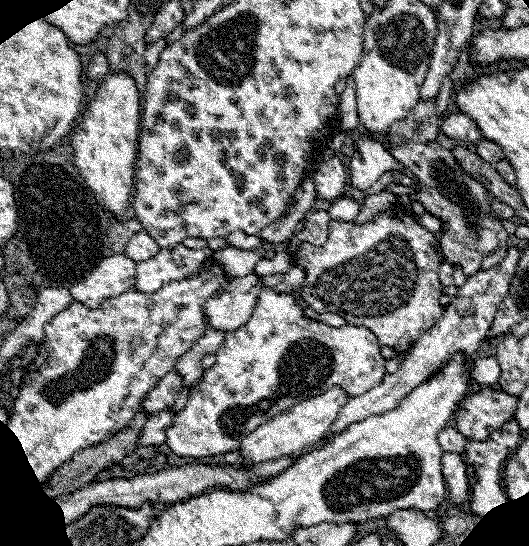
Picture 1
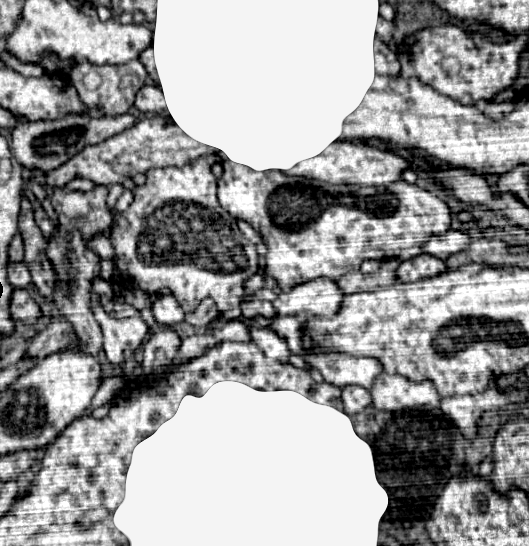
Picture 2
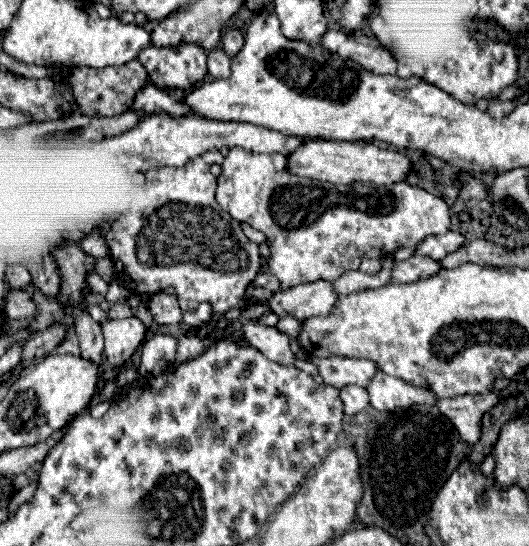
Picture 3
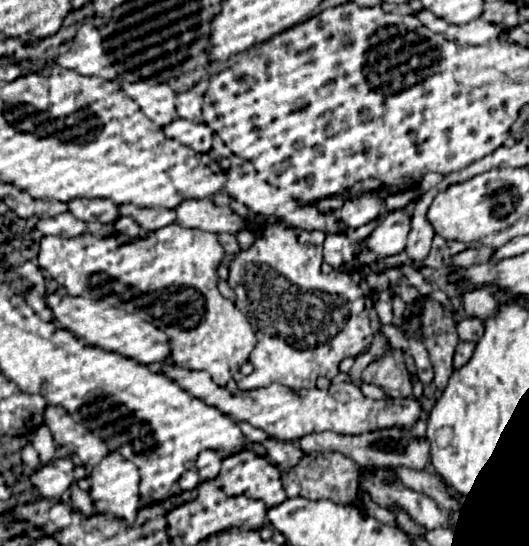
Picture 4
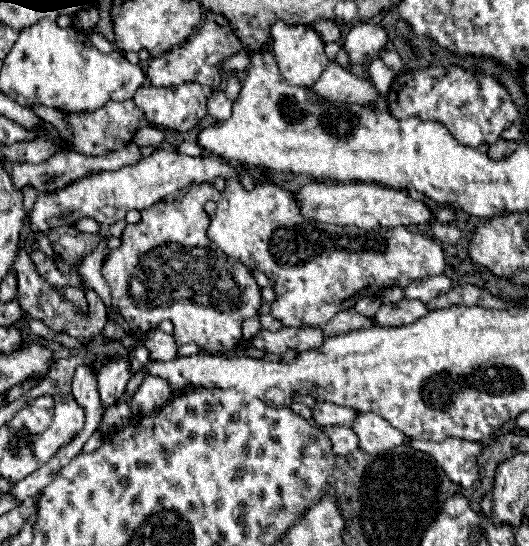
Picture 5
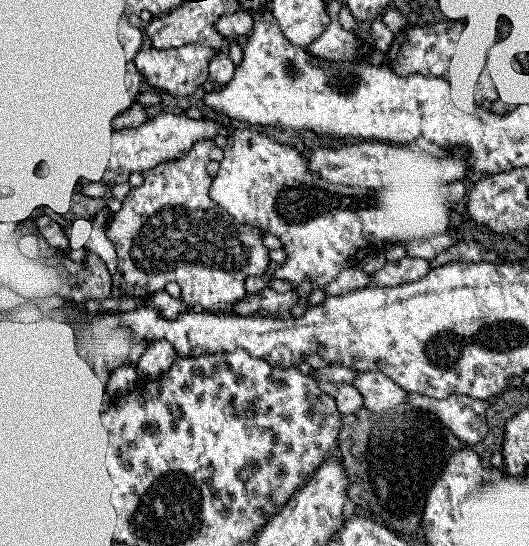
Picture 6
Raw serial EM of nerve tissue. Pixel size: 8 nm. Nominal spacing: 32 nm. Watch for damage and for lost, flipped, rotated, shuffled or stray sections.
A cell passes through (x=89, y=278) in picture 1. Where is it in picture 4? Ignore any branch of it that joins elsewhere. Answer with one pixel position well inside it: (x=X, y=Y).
(x=155, y=101)

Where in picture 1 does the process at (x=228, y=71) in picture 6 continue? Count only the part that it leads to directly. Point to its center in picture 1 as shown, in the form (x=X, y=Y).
(x=450, y=440)

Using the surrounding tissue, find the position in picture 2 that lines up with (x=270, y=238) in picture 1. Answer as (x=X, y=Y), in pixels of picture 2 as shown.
(x=247, y=331)

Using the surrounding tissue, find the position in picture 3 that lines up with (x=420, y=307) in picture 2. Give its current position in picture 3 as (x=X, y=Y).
(x=420, y=307)

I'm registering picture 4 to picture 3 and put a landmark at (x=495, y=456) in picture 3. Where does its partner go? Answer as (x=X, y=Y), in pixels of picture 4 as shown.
(x=72, y=6)

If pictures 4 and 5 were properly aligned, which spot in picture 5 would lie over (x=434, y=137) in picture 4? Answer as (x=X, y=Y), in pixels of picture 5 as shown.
(x=102, y=485)

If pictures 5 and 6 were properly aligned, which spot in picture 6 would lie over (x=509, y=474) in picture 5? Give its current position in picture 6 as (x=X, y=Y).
(x=517, y=430)

